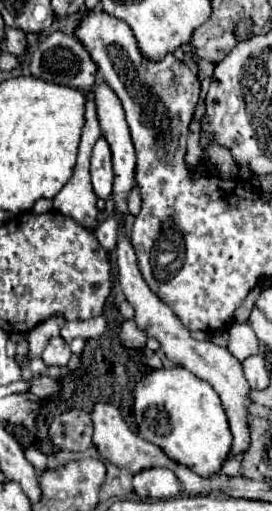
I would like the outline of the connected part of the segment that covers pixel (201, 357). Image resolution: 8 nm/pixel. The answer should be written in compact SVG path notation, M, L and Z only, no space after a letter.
M121 226L119 230L119 242L117 242L117 268L119 268L119 284L125 292L127 302L135 308L135 318L133 322L147 334L147 338L155 338L161 344L163 354L177 366L183 366L187 370L191 370L197 378L209 382L215 392L219 394L223 408L227 412L229 418L229 426L233 432L233 448L231 454L237 452L245 452L249 448L249 426L247 426L247 414L249 414L249 382L243 376L243 368L241 362L227 350L221 348L217 344L213 344L211 340L207 342L199 342L195 340L189 330L181 324L181 320L173 314L173 310L163 304L147 286L147 282L141 276L141 270L137 266L137 258L135 258L135 250L131 246L131 242L123 236L125 228Z

